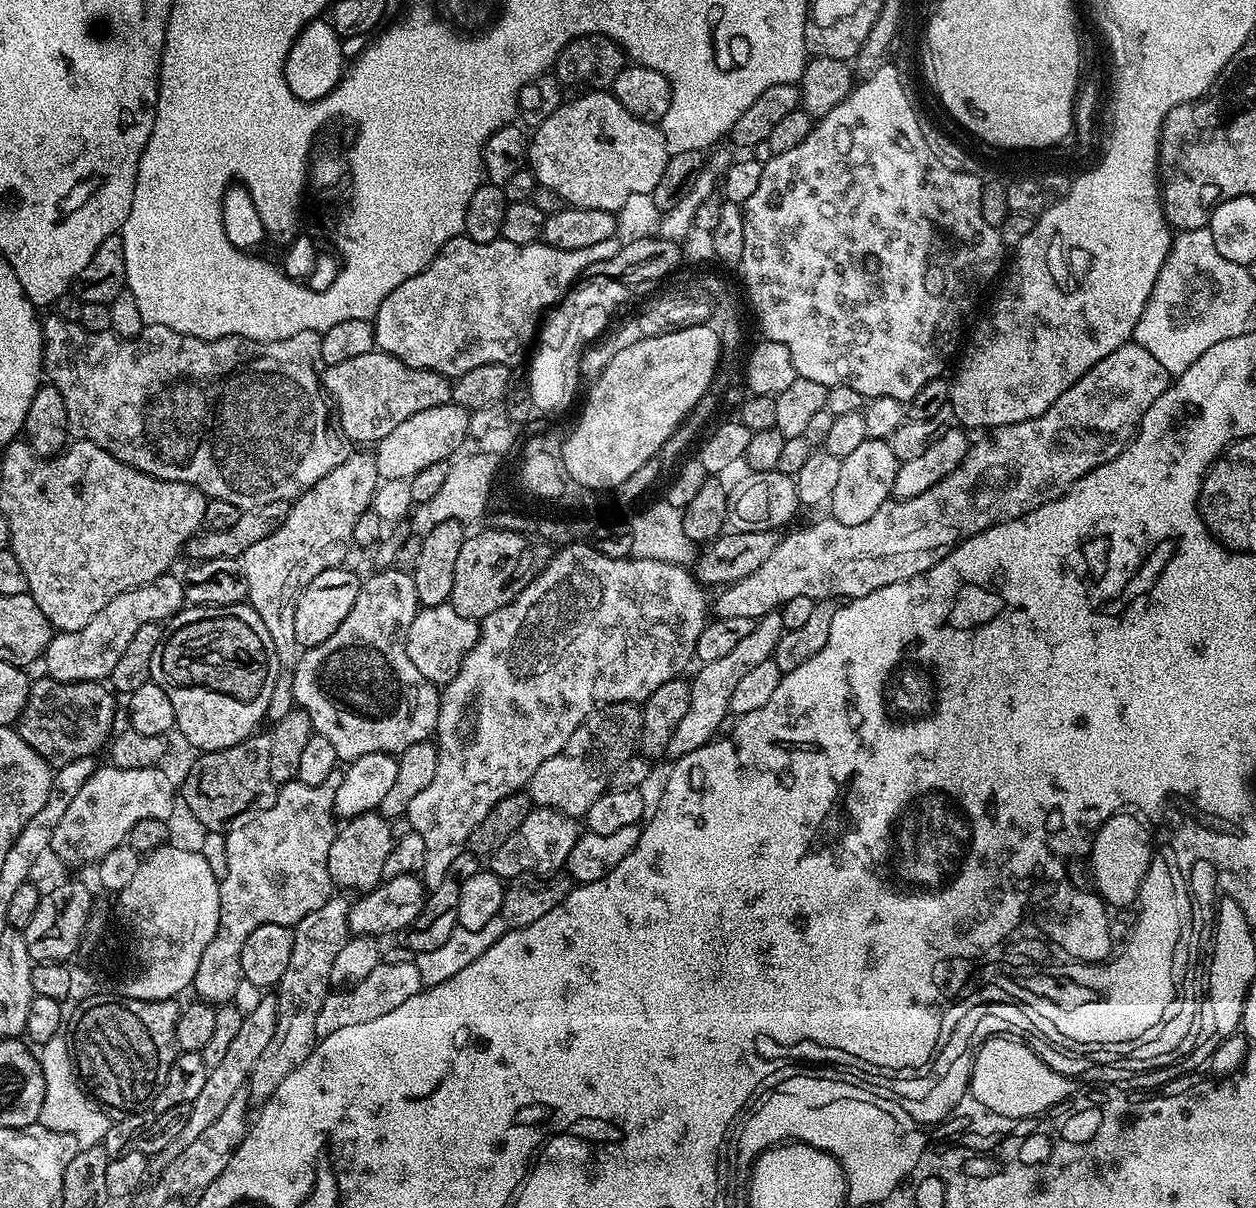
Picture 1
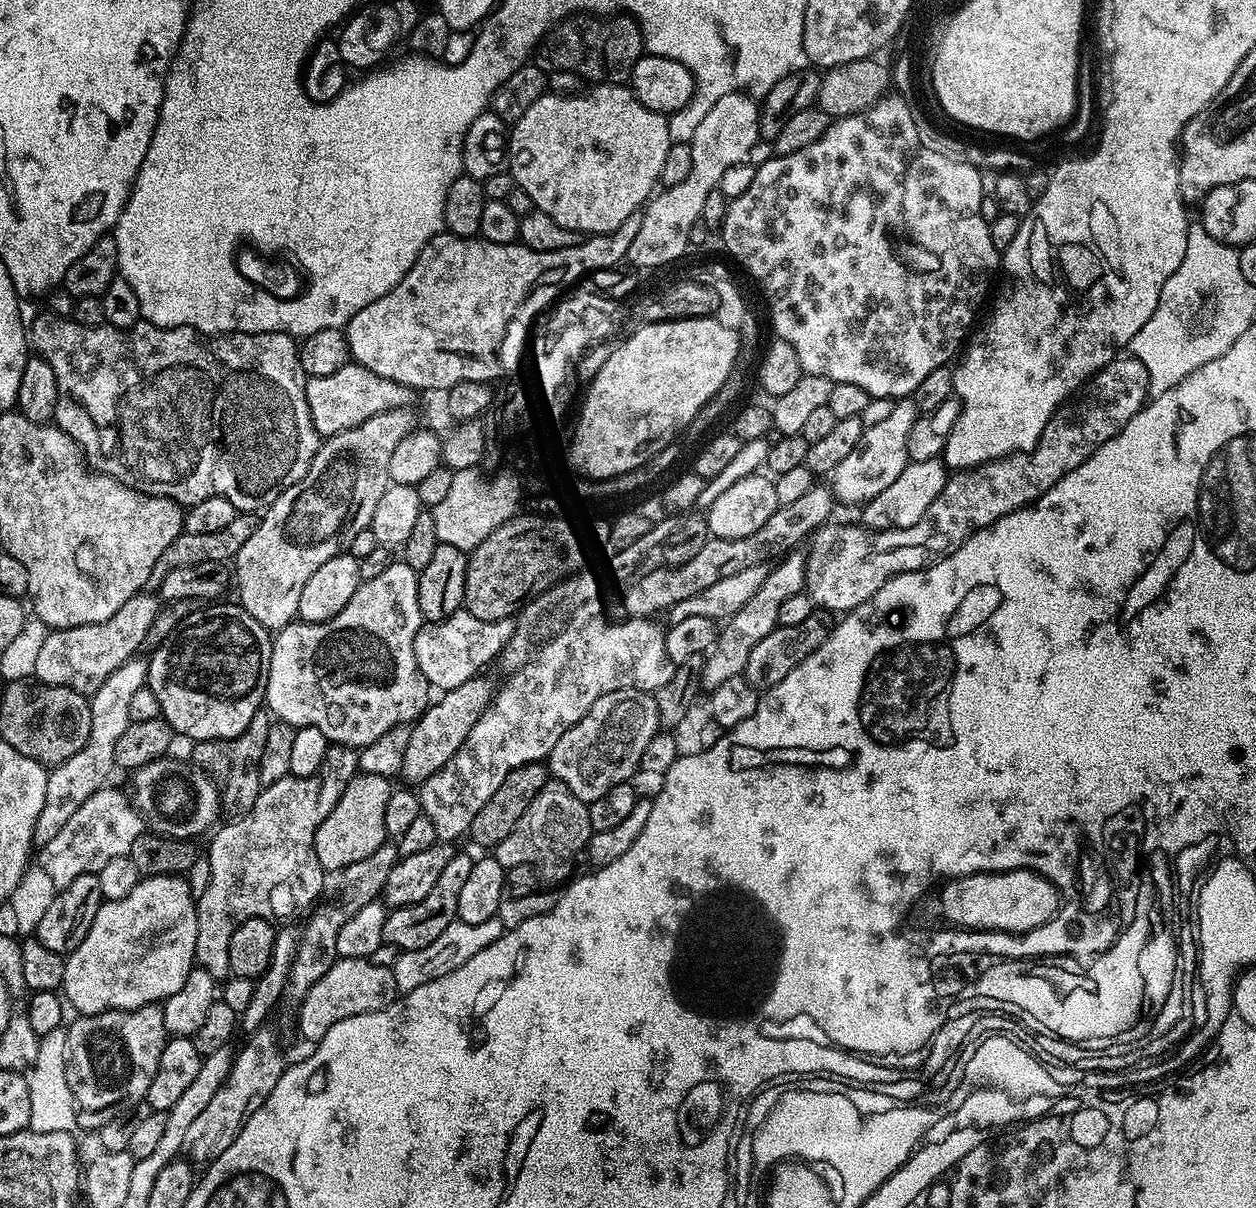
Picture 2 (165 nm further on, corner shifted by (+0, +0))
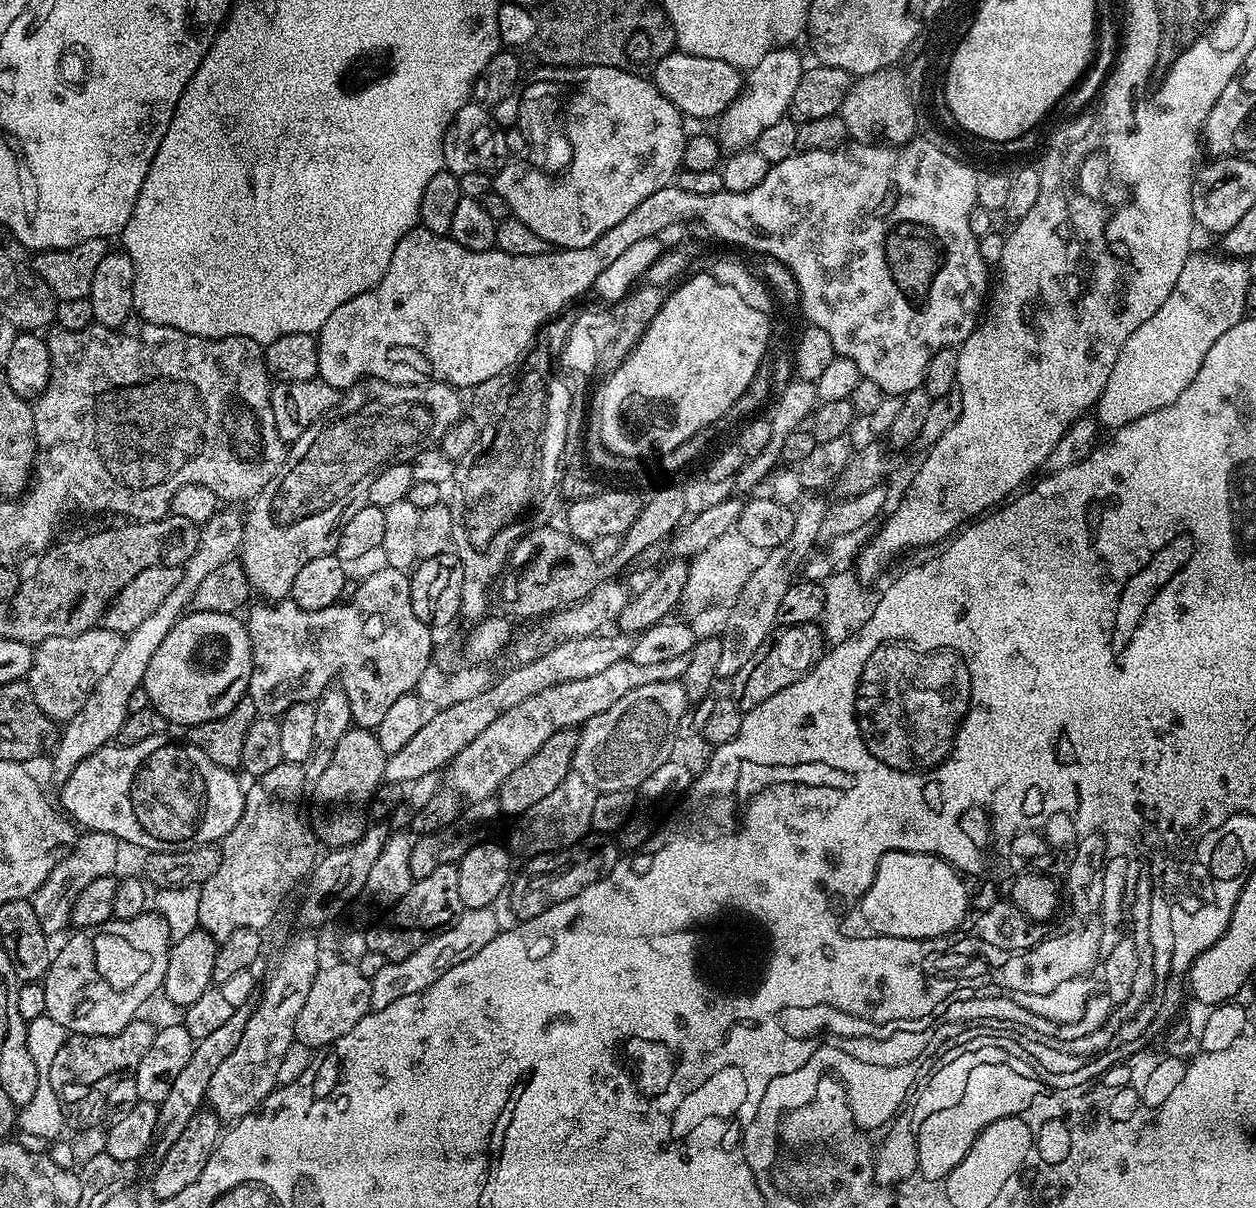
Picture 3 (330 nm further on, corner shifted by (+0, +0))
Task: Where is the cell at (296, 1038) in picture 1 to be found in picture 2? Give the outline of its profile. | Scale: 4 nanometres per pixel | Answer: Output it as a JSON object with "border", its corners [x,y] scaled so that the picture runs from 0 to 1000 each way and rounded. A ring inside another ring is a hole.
{"border":[[[307,697],[304,700],[301,700],[301,704],[298,704],[298,707],[295,707],[295,710],[288,710],[288,714],[282,714],[282,717],[274,719],[272,723],[274,733],[271,735],[271,743],[265,748],[258,748],[255,752],[252,751],[248,756],[249,758],[243,763],[242,769],[240,767],[238,769],[236,789],[232,793],[228,817],[229,824],[230,825],[232,824],[233,829],[241,828],[242,824],[247,820],[247,816],[250,813],[253,813],[253,810],[256,810],[256,806],[260,806],[260,803],[263,803],[263,800],[268,798],[269,772],[288,750],[297,748],[303,741],[307,733],[307,727],[311,727],[311,720],[314,720],[316,711],[316,700]]]}

